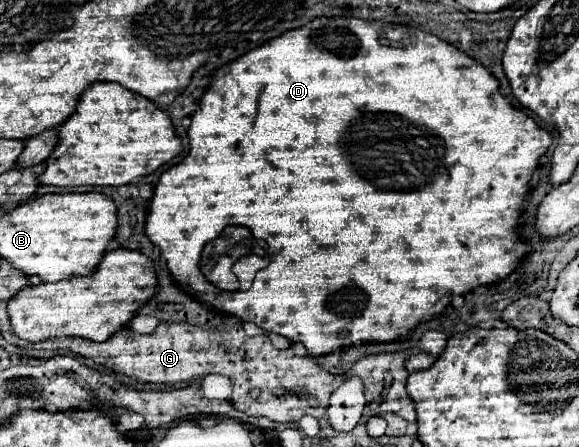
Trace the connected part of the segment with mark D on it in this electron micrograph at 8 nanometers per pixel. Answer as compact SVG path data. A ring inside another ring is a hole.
M321 17L313 19L301 29L287 31L285 35L267 41L265 45L249 51L227 67L221 67L213 75L207 93L201 97L201 109L195 111L191 117L191 151L187 153L183 163L169 167L161 175L147 215L145 233L155 245L159 245L169 271L179 279L181 285L203 295L203 301L219 311L239 317L241 321L251 321L267 333L277 333L293 343L305 345L307 353L313 357L361 343L393 343L399 339L409 339L419 323L427 323L433 317L441 315L451 303L453 295L467 295L481 285L503 281L523 263L525 255L533 251L519 237L517 227L521 217L521 205L531 187L529 181L539 167L539 159L551 147L553 135L547 129L539 127L533 117L525 115L521 109L515 109L499 93L499 81L481 63L475 63L475 59L459 51L455 45L413 27L407 27L407 43L403 47L381 45L381 41L389 41L385 29L399 29L399 25L385 25L381 21L363 21L353 17L333 17L327 21L327 17ZM497 157L499 183L483 183L477 185L477 189L469 189L469 185L449 183L449 167L453 167L453 163L473 167L477 163L495 161ZM229 225L247 227L251 229L255 239L263 239L267 243L269 265L257 273L251 289L247 291L221 291L211 285L199 269L205 243L209 239L215 239Z

